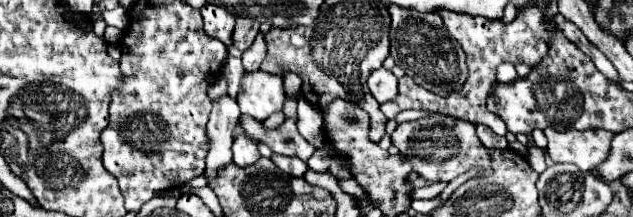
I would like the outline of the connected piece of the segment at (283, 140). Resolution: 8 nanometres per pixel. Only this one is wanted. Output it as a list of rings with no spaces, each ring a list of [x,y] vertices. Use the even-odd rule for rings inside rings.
[[[300,93],[286,99],[286,121],[278,129],[264,129],[260,123],[254,121],[254,117],[240,115],[238,125],[244,129],[244,133],[260,143],[266,143],[274,153],[278,155],[292,155],[302,161],[308,161],[312,157],[314,147],[298,133],[296,129],[296,103],[300,99]]]

